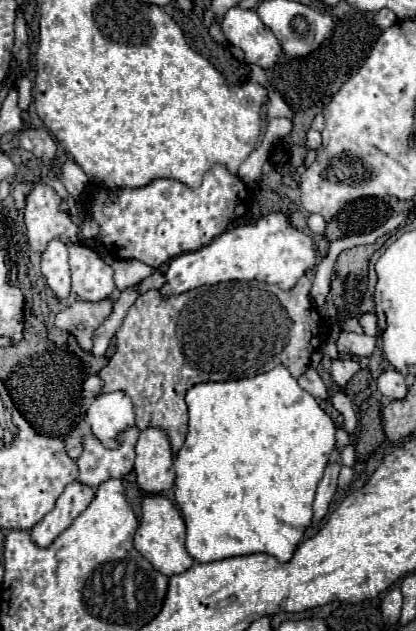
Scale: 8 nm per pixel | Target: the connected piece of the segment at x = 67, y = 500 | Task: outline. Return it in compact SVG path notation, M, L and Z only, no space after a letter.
M73 481L65 487L65 491L59 495L55 509L47 513L41 523L37 523L31 529L31 539L39 547L47 547L53 543L53 539L63 533L73 519L87 509L87 505L93 501L95 489L89 485L81 485L79 481Z

